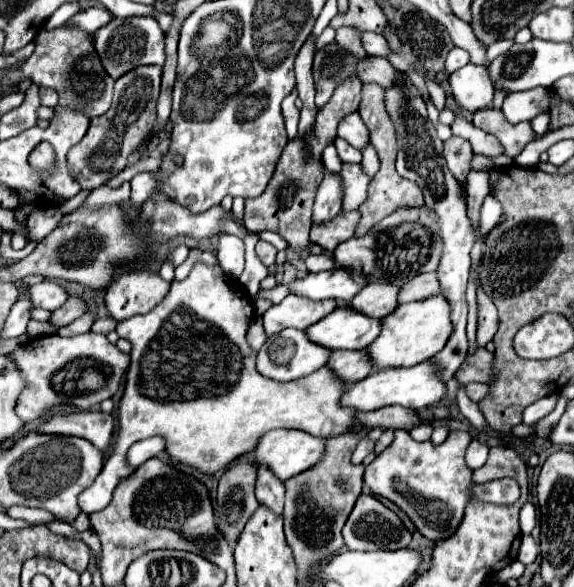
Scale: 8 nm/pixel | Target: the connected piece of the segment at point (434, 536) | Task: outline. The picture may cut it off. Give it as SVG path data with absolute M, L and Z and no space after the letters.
M396 429L394 441L366 467L364 483L368 485L372 495L386 497L402 511L406 511L406 515L414 521L424 537L428 537L430 541L446 539L460 525L460 519L464 517L464 507L468 505L472 491L474 497L480 501L502 505L514 503L520 497L520 489L514 479L490 481L486 485L472 483L472 471L468 471L464 463L464 453L470 441L472 435L468 431L454 429L440 445L434 445L432 441L418 443L408 435L408 431Z

